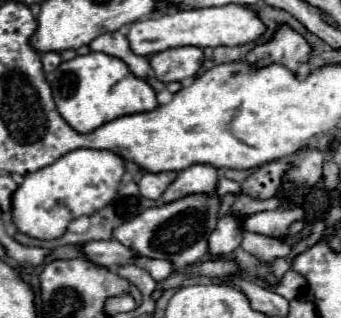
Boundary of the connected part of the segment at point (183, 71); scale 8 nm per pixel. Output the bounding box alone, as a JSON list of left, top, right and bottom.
[150,47,202,83]

